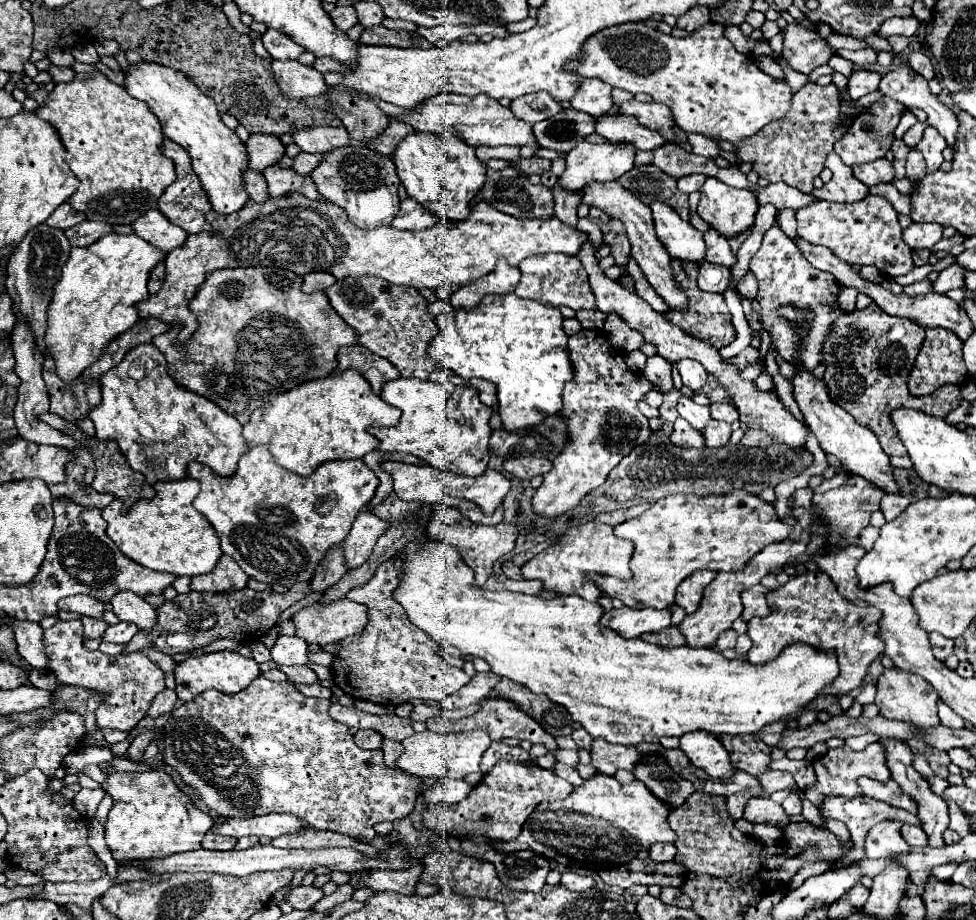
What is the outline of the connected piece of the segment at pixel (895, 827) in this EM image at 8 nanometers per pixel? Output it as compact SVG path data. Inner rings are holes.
M884 821L874 825L866 835L866 855L872 859L890 857L892 853L908 851L908 845L900 837L900 823L898 821Z

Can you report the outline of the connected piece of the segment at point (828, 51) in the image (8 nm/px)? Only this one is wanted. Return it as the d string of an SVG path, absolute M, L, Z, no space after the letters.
M788 25L784 29L782 55L786 55L788 63L800 73L808 75L818 65L827 63L836 52L816 31L798 25Z

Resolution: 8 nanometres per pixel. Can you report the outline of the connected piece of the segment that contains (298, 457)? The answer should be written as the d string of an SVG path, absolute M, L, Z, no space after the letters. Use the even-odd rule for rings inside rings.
M346 371L340 375L328 375L326 379L320 381L308 381L292 391L280 393L268 407L260 407L250 415L250 421L244 425L242 437L250 447L268 445L268 449L276 457L276 463L282 465L284 469L298 475L312 475L312 471L326 461L362 459L368 451L376 449L378 445L376 437L372 437L366 429L370 425L394 427L398 425L398 421L400 421L400 411L396 407L384 403L378 395L374 395L368 381L360 373Z

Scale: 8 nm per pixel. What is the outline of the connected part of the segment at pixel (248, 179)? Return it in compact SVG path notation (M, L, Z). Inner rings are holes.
M252 169L244 171L244 189L250 195L250 199L256 201L256 203L264 203L264 201L270 199L264 175L262 173L252 173Z

